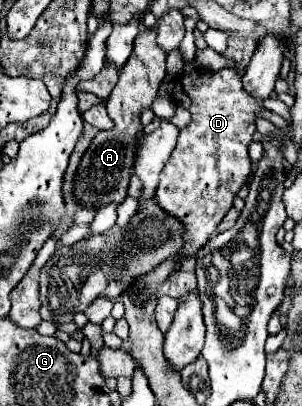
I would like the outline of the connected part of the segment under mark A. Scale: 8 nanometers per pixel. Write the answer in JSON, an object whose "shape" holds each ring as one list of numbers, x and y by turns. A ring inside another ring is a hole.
{"shape":[[143,28,135,38,135,48,129,58,129,64,121,68,119,82,113,88,111,96,105,100,107,112,111,114,115,128,107,132,99,132,89,150,85,152,75,180,75,192,77,198,87,208,101,208,109,202,123,202,127,196,127,186,131,178,131,170,135,164,135,138,141,134,141,112,149,110,157,98,157,90,165,78,165,58,167,52,157,44,157,30,155,28]]}

